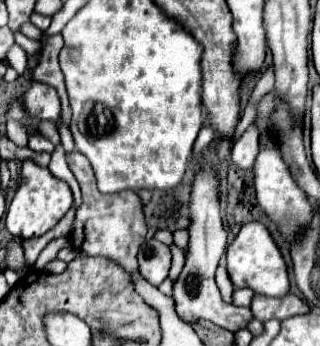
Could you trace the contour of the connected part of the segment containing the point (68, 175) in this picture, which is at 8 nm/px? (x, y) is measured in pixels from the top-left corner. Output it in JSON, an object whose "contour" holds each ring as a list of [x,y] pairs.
{"contour":[[[58,145],[58,147],[56,147],[56,151],[54,151],[54,165],[52,165],[52,173],[54,173],[56,177],[64,179],[64,181],[70,185],[72,195],[74,195],[74,207],[78,207],[78,205],[80,205],[80,187],[78,187],[78,181],[74,179],[72,171],[68,169],[68,163],[66,163],[66,157],[64,157],[64,149],[62,149],[62,145]]]}

